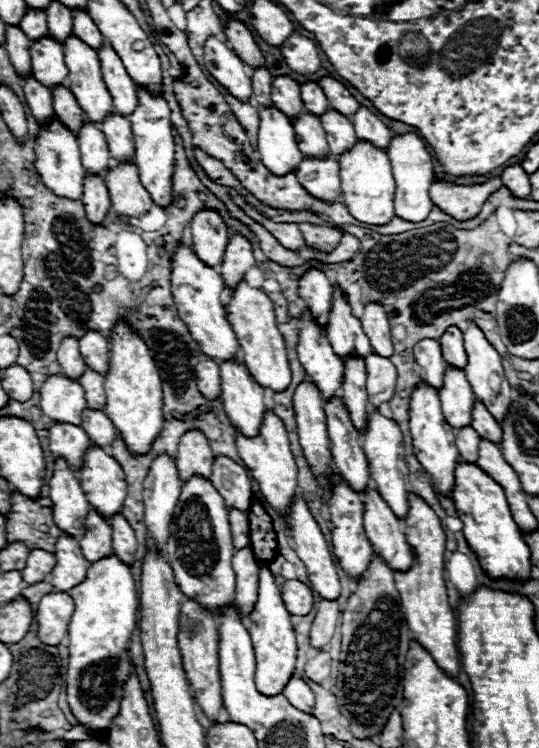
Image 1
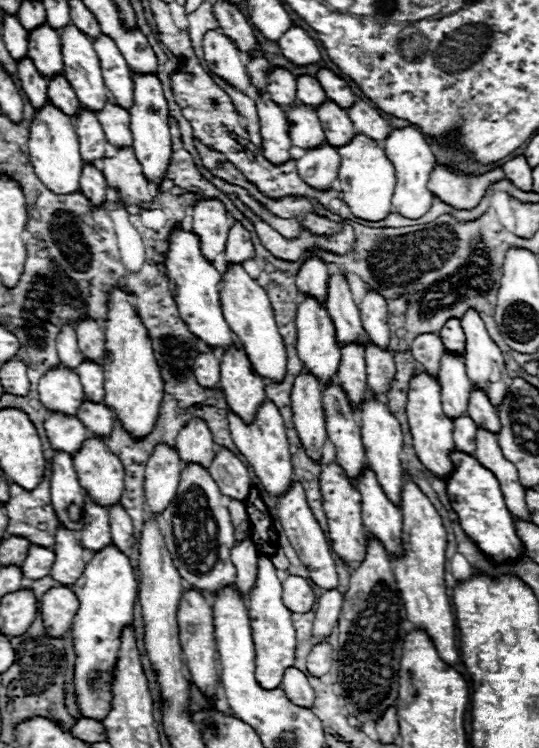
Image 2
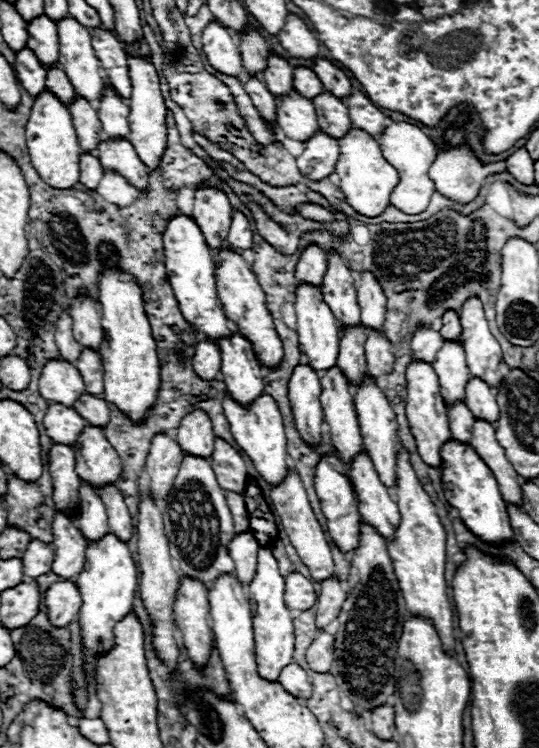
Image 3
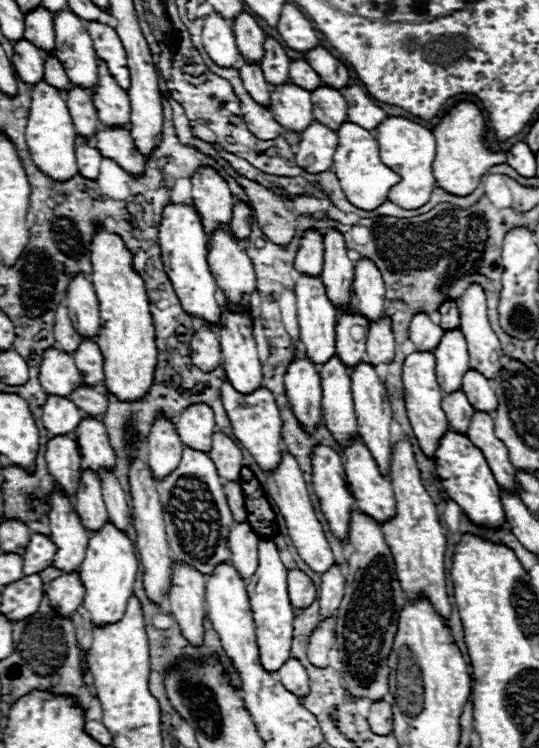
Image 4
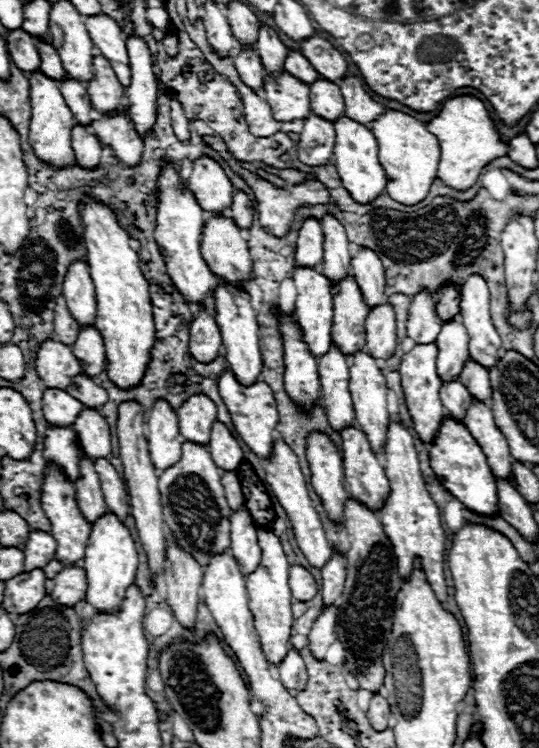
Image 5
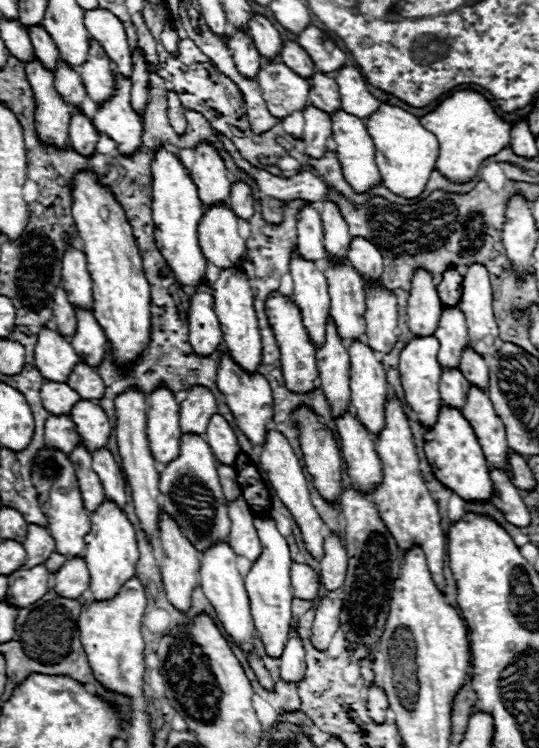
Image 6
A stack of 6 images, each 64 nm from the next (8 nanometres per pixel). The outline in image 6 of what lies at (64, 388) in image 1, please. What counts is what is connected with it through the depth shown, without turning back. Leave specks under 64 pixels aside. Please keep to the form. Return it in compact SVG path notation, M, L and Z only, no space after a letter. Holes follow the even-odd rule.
M42 328L38 332L34 348L34 366L46 380L66 382L78 360L80 356L76 354L68 338L60 336L56 330L50 328Z

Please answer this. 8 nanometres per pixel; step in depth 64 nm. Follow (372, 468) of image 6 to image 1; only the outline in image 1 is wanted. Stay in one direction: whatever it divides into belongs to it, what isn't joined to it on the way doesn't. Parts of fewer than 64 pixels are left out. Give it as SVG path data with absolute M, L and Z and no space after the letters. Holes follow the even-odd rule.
M376 488L364 490L364 530L376 554L394 568L408 570L412 564L412 550L402 532L402 524L390 506L382 500Z

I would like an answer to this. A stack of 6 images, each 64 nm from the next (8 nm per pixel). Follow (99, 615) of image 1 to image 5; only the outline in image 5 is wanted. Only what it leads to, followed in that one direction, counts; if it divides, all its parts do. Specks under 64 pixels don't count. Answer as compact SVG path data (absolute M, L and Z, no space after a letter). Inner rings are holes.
M106 510L104 516L100 516L92 524L92 534L88 538L88 548L86 548L82 566L86 570L86 582L88 582L86 600L96 610L104 610L104 612L118 610L126 588L134 582L136 566L138 566L138 552L136 552L136 542L132 538L132 532L124 526L122 520L118 520L116 514Z

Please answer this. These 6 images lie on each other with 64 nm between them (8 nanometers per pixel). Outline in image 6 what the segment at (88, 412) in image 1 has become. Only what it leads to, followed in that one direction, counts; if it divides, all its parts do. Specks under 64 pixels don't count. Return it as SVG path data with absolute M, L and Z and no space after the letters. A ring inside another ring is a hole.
M82 360L72 370L72 376L68 376L68 384L72 384L72 388L80 394L80 398L86 400L100 400L104 394L104 382L98 370L88 364L82 364Z

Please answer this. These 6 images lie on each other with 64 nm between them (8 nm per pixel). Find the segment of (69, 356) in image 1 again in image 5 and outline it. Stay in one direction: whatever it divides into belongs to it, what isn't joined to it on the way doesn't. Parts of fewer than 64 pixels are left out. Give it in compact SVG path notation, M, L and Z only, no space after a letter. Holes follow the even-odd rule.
M60 294L56 298L56 308L54 308L54 338L72 346L76 336L78 336L78 322L68 312L68 304Z

